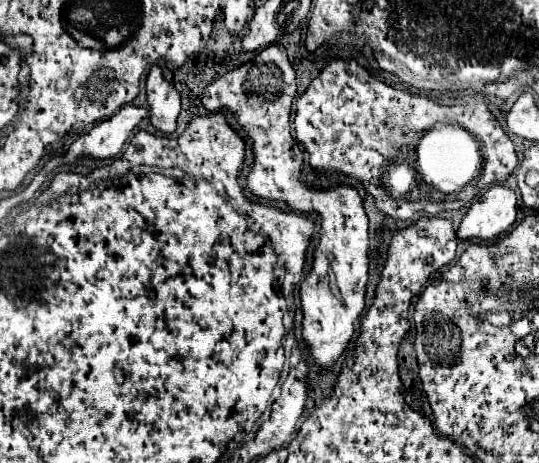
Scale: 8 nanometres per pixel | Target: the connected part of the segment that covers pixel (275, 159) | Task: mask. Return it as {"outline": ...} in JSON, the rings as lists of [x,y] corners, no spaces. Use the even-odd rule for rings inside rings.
{"outline":[[[279,43],[255,55],[235,71],[215,79],[203,91],[201,103],[209,113],[229,113],[239,123],[245,137],[253,141],[253,165],[247,175],[247,187],[255,199],[281,201],[293,213],[315,211],[321,217],[321,239],[313,251],[313,267],[299,287],[303,309],[301,337],[313,363],[329,371],[353,341],[355,323],[365,307],[367,283],[367,215],[357,189],[341,185],[331,191],[313,191],[297,181],[303,163],[303,151],[289,133],[291,105],[297,95],[295,71]]]}

